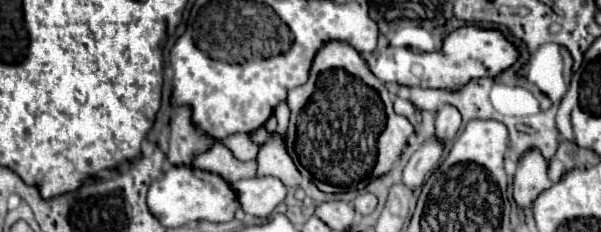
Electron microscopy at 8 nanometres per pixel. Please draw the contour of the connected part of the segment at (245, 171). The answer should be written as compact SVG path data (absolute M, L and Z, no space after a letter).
M218 143L218 147L198 155L192 165L196 165L198 169L204 169L204 171L218 173L228 183L256 175L256 159L254 161L246 161L246 163L239 161L220 143Z

